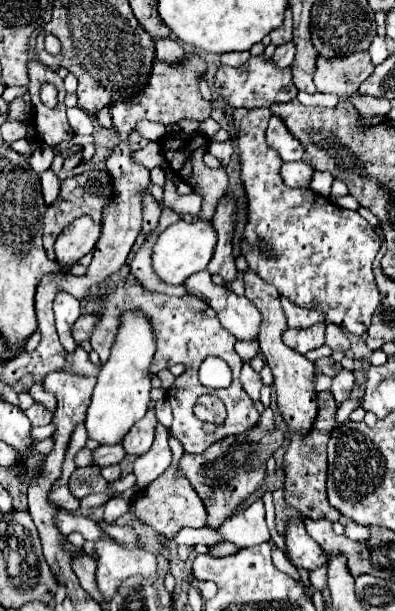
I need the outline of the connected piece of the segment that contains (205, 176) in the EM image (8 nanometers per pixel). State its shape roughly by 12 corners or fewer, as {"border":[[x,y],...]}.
{"border":[[202,132],[160,138],[170,168],[202,196],[210,220],[228,188],[226,170],[204,164]]}

